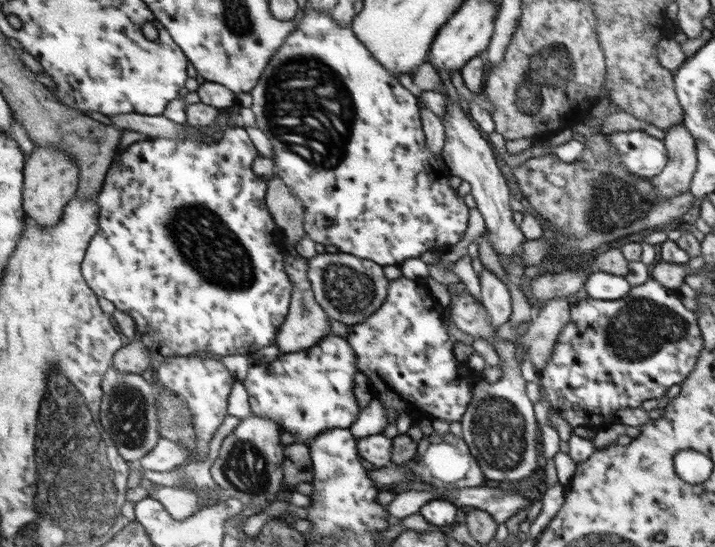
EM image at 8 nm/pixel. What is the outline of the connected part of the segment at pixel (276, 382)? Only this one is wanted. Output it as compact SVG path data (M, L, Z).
M334 334L324 335L320 341L310 348L296 352L280 353L275 360L268 363L254 363L248 369L242 384L246 387L250 408L256 416L272 418L296 436L296 443L308 444L318 434L325 433L332 428L346 428L356 421L358 406L352 394L354 386L354 350L346 338Z

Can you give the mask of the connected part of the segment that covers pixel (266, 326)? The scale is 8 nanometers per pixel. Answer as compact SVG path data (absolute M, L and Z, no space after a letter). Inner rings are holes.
M228 126L224 130L224 136L220 137L218 141L210 143L202 143L194 141L192 139L163 139L163 138L142 138L142 140L131 144L125 149L120 148L117 152L116 162L112 165L112 168L108 171L108 178L106 178L105 188L102 190L99 201L101 206L101 229L97 236L93 238L89 246L89 252L87 254L85 264L83 265L83 270L85 271L86 280L89 285L93 287L95 291L100 295L101 298L106 298L110 300L114 305L116 310L122 311L130 316L132 316L135 330L140 341L145 343L146 348L162 354L162 356L186 356L192 354L195 350L197 351L208 351L212 352L214 355L219 355L220 357L228 355L245 355L253 354L260 348L265 346L270 346L275 343L278 338L278 332L282 328L286 317L289 315L289 307L292 305L292 294L293 294L293 283L289 278L289 273L285 270L285 250L289 243L287 242L282 229L278 227L276 221L273 218L273 213L268 212L269 208L266 208L267 195L266 192L266 180L257 176L252 169L253 163L256 158L261 156L260 151L257 149L256 144L253 139L249 137L249 131L244 129L244 127L230 127Z

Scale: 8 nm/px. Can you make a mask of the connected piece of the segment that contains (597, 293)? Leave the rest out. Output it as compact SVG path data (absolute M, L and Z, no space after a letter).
M598 271L586 278L584 288L592 299L614 301L628 296L632 284L626 277Z

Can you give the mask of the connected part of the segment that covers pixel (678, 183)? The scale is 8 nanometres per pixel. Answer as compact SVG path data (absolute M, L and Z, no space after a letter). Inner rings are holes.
M684 121L673 126L664 139L669 147L669 165L651 182L657 187L658 195L668 200L692 189L693 177L697 173L698 148L697 140L684 126Z

